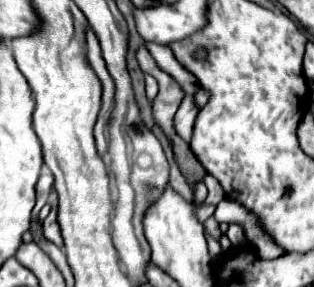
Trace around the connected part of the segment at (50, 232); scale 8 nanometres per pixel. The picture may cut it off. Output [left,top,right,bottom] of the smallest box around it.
[42,199,64,249]

